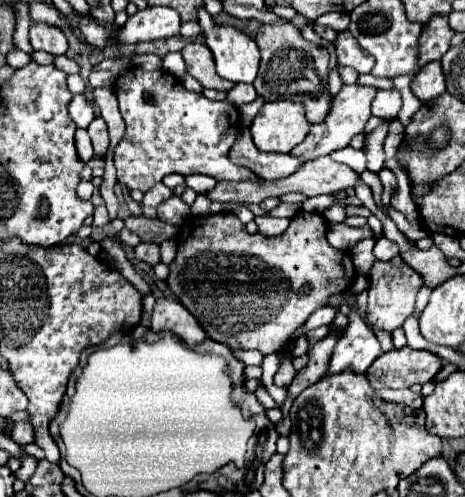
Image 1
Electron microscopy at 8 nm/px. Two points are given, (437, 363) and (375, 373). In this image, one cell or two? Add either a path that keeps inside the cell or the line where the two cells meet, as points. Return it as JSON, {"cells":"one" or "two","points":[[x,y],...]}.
{"cells":"one","points":[[398,360]]}

